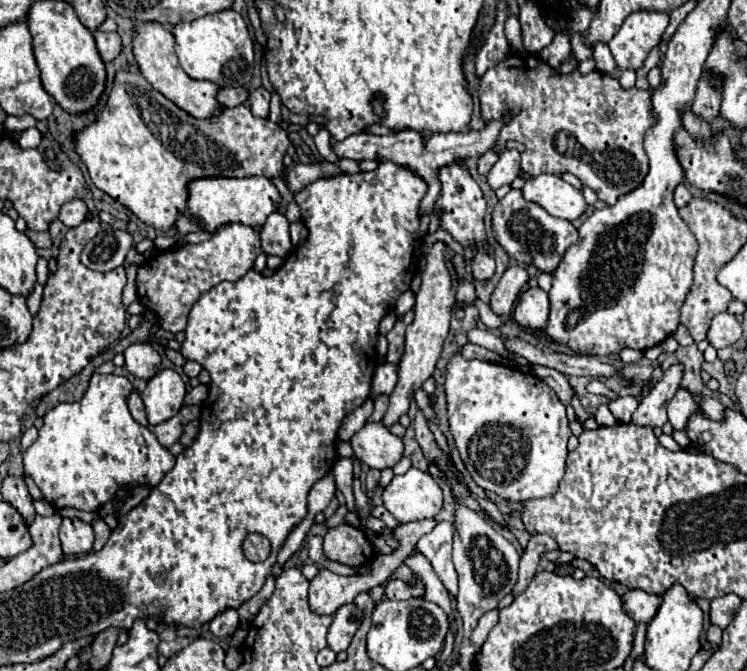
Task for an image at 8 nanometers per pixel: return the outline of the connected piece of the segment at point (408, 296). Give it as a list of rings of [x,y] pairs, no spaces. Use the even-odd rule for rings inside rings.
[[[405,291],[405,293],[399,297],[397,305],[395,305],[397,317],[403,317],[407,311],[413,309],[413,305],[415,305],[415,293],[413,293],[413,291]]]

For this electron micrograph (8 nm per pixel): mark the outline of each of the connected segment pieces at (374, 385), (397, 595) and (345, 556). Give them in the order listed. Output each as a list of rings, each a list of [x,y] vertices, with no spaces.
[[[389,363],[379,365],[371,381],[371,399],[375,401],[381,395],[391,395],[395,383],[397,383],[397,365]]]
[[[397,579],[397,581],[387,581],[385,595],[387,595],[387,599],[395,599],[395,601],[409,599],[409,597],[423,597],[425,595],[425,587],[423,587],[423,583],[419,579],[417,579],[415,587],[407,587],[401,579]]]
[[[347,523],[327,531],[323,539],[323,549],[327,559],[355,567],[367,565],[375,559],[371,541],[365,537],[365,533],[361,529],[349,527]]]

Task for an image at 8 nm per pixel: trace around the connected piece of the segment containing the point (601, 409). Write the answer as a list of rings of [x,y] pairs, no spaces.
[[[605,403],[597,407],[597,411],[595,411],[595,421],[597,421],[601,427],[611,427],[611,425],[617,423],[615,417],[611,415],[611,411],[609,411],[609,407],[607,407]]]

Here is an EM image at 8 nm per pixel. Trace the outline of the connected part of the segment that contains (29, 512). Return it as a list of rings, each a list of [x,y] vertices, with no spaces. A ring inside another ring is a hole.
[[[7,475],[1,483],[1,491],[3,491],[3,499],[9,501],[27,523],[33,523],[35,519],[35,509],[33,509],[33,499],[27,491],[27,485],[23,481],[23,477],[15,477],[15,475]]]

